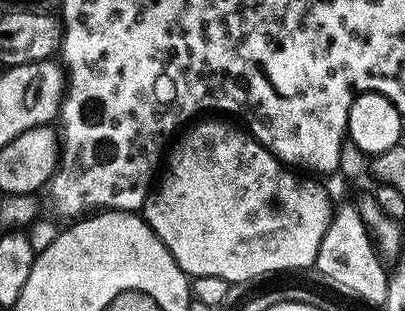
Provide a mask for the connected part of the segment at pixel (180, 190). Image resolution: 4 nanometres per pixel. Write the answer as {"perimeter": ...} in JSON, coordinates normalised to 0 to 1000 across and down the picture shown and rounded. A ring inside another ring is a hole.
{"perimeter":[[[491,386],[479,395],[491,402],[472,399],[417,469],[405,540],[348,666],[348,695],[370,720],[405,794],[415,794],[425,833],[435,833],[440,855],[479,897],[541,887],[585,910],[647,891],[654,878],[756,865],[763,852],[768,862],[785,836],[790,781],[820,695],[815,633],[802,601],[783,595],[775,585],[783,579],[733,569],[723,540],[664,492],[605,412],[585,415],[558,392],[565,386],[538,386],[548,389]]]}

